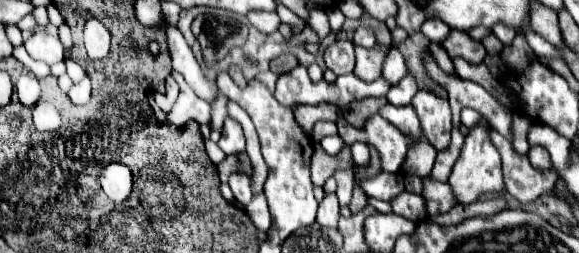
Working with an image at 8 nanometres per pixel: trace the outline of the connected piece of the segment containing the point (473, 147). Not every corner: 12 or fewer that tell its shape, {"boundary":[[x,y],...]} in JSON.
{"boundary":[[482,116],[448,178],[456,200],[504,194],[500,154]]}

